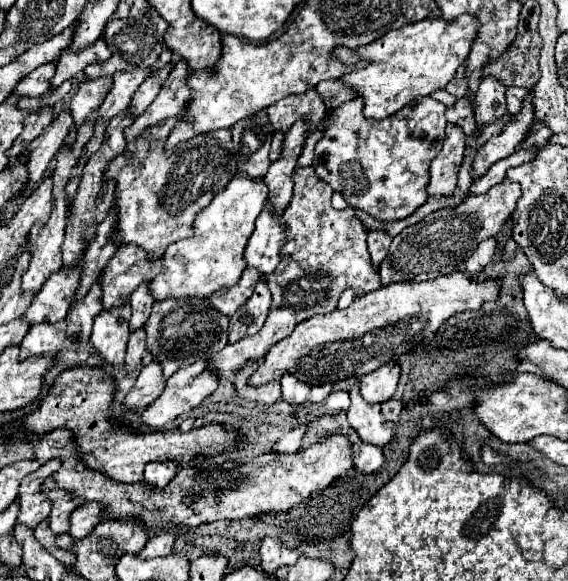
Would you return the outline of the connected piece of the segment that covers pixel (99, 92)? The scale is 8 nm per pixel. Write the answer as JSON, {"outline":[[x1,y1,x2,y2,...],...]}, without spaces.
{"outline":[[97,77,97,79,81,83,81,87,77,89,77,93,71,99,71,113,75,117,75,125,67,137,67,143,71,143,75,139,77,127,85,123,85,119,91,115,91,111,103,103,103,97,109,93,111,85,113,85,113,77]]}

